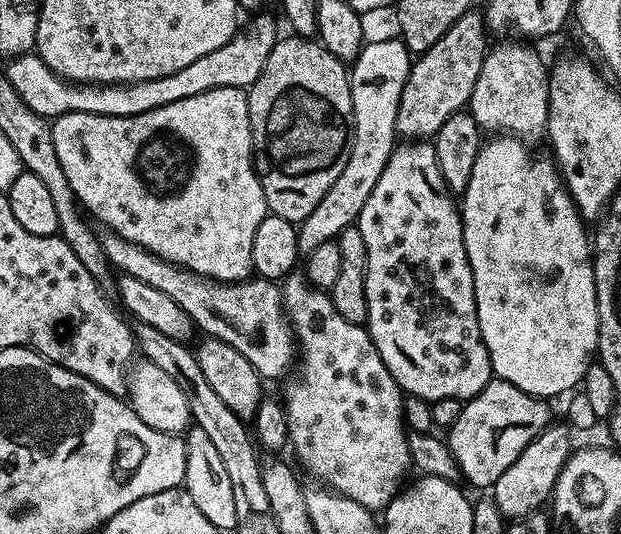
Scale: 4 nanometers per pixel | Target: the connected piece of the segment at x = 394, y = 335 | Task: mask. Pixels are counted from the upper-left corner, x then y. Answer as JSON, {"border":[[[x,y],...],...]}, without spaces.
{"border":[[[433,142],[402,144],[395,146],[390,154],[380,181],[376,181],[376,189],[364,201],[364,209],[360,209],[356,220],[368,257],[364,277],[368,305],[365,326],[388,373],[392,373],[407,396],[418,395],[427,401],[475,399],[490,383],[492,372],[476,313],[474,278],[464,249],[460,207],[440,173]]]}

